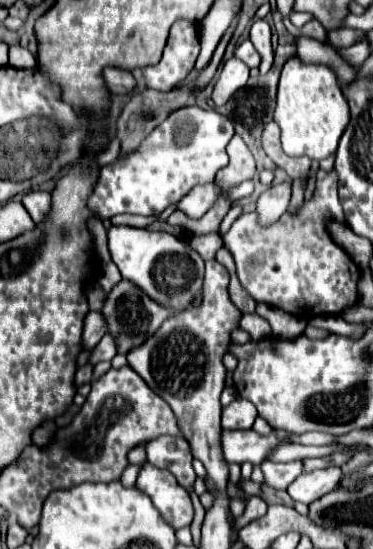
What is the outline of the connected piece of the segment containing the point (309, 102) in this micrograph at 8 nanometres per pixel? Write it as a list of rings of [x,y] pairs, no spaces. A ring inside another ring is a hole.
[[[296,55],[290,57],[280,73],[274,121],[282,129],[284,153],[292,157],[308,155],[314,161],[332,155],[350,121],[348,101],[336,79],[336,73],[326,65],[306,65]]]

